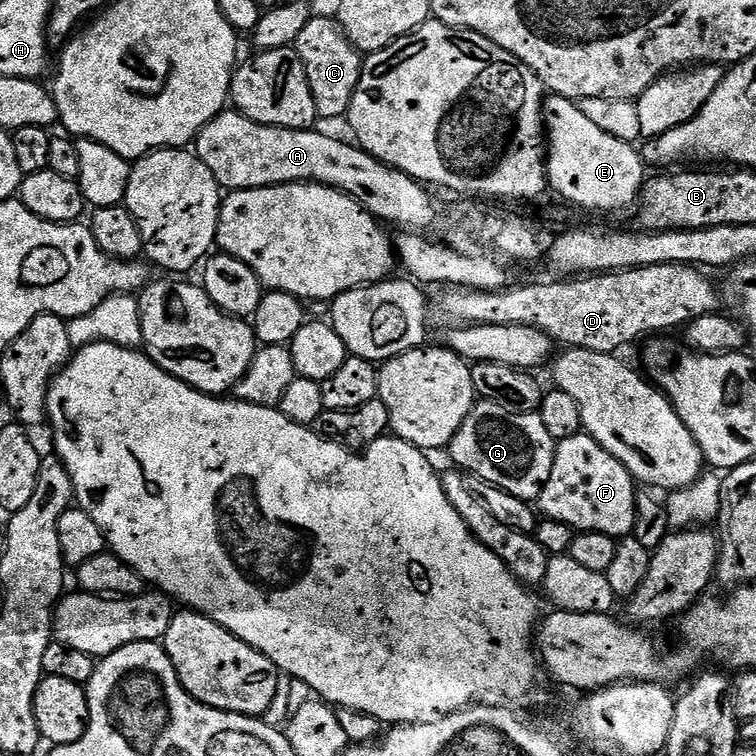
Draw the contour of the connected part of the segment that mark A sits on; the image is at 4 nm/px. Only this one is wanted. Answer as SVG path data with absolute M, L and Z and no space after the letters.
M225 110L198 133L194 141L196 157L214 174L221 189L269 188L279 184L325 184L337 188L347 196L353 196L371 216L385 225L401 224L404 230L428 230L439 218L436 200L429 189L419 180L410 178L402 170L391 168L378 158L374 158L365 148L355 142L347 144L336 136L327 136L307 128L275 128L254 122L235 110Z

